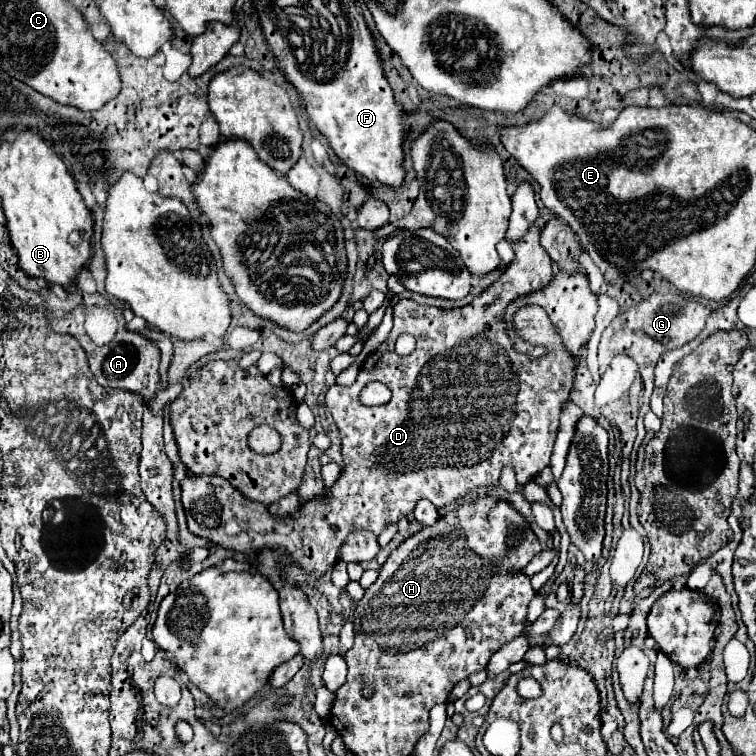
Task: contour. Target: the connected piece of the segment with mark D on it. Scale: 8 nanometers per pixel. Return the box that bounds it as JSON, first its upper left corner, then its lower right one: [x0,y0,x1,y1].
[182,223,574,579]

